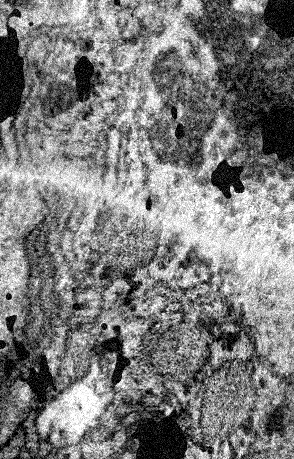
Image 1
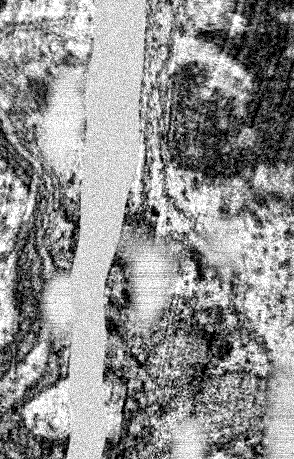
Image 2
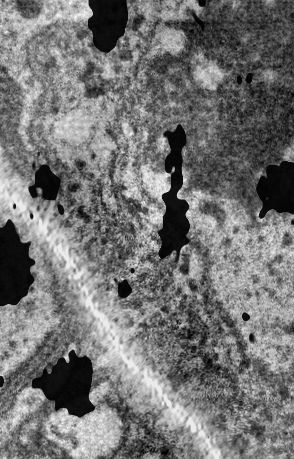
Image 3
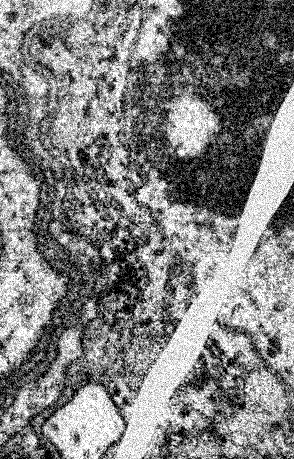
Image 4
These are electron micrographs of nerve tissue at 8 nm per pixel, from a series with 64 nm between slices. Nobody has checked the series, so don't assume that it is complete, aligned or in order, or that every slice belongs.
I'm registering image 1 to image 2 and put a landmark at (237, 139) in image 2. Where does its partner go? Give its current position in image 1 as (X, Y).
(214, 132)

